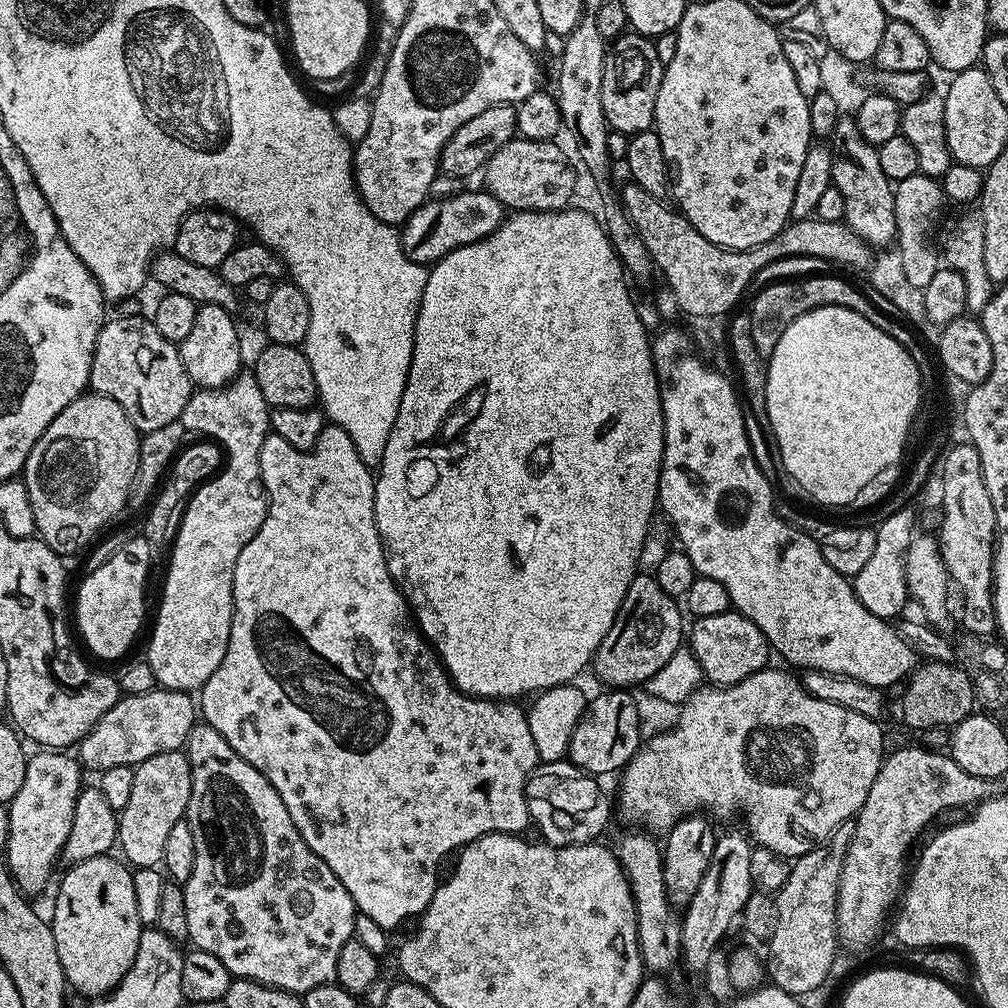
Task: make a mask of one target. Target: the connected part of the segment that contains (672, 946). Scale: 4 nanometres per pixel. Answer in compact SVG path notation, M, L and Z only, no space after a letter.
M636 830L633 836L628 836L618 847L620 865L628 879L628 885L636 907L636 933L640 957L645 969L652 974L664 974L682 960L680 951L680 920L674 911L672 903L666 894L666 878L663 877L664 858L662 848L656 844L651 835Z

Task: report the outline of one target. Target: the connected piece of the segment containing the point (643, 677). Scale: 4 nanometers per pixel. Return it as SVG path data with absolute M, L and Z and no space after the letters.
M638 574L630 582L626 590L626 598L622 598L622 606L614 618L614 626L606 630L606 638L598 646L596 655L592 658L591 667L596 668L596 676L612 690L628 690L633 686L631 684L643 685L651 677L662 670L670 656L682 647L682 641L686 636L686 620L680 617L681 605L677 603L673 596L666 594L662 586L658 586L655 575Z

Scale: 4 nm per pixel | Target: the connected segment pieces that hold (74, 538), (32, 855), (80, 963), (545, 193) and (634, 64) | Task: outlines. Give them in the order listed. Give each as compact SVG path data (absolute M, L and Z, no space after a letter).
M99 394L79 396L50 422L50 426L46 426L42 438L38 438L26 458L22 479L33 506L35 535L50 546L50 550L62 558L69 558L82 551L120 511L125 511L128 491L138 470L140 437L141 433L136 431L130 418L126 418L126 410L122 410L114 398Z
M40 750L37 752L40 752L37 756L29 755L26 778L22 781L22 790L18 790L18 794L14 794L14 798L8 804L8 813L10 814L10 834L6 845L8 868L12 871L12 879L15 880L16 885L29 898L35 898L47 886L56 859L58 861L61 859L64 843L70 834L70 826L74 822L76 799L82 787L82 781L80 781L82 765L75 755L64 750Z
M115 855L71 865L60 880L50 923L64 979L87 998L105 996L122 982L138 954L142 923L132 881L133 869Z
M515 136L492 155L482 169L485 191L511 211L555 212L570 204L577 173L553 140Z
M625 34L616 37L607 45L602 66L602 110L608 119L609 129L618 132L635 134L649 131L653 127L658 115L656 102L658 100L658 86L664 77L664 65L658 60L653 41L649 37L639 34Z

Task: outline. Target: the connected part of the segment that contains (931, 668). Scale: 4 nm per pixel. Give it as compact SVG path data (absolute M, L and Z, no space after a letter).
M941 661L921 663L907 677L903 688L904 701L900 704L900 712L904 715L905 722L912 728L951 729L973 715L978 704L972 679L956 662L951 664L943 664Z

